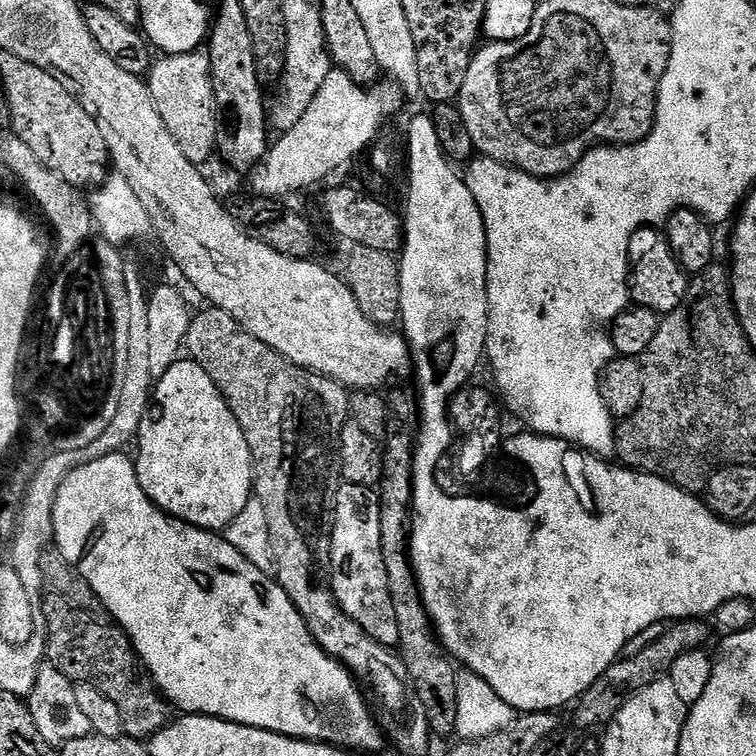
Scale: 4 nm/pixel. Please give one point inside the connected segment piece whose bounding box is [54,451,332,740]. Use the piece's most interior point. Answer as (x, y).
(219, 637)

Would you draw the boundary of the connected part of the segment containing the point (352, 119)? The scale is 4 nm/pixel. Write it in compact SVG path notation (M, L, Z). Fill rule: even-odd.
M334 70L326 74L326 82L322 82L322 90L314 94L314 102L306 106L306 114L303 114L295 124L294 130L283 133L279 137L280 141L277 144L275 141L269 147L268 155L251 169L252 188L256 191L253 193L260 198L284 198L280 196L286 195L287 192L300 192L303 188L312 188L319 180L326 179L331 172L346 167L379 134L384 122L404 108L406 103L404 91L394 82L387 83L373 83L368 86L373 88L368 88L353 80L348 72Z

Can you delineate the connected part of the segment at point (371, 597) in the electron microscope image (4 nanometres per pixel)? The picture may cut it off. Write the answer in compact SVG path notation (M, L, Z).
M347 482L341 483L336 492L336 511L332 522L332 537L330 538L330 566L332 578L332 593L338 606L358 626L370 634L382 646L395 649L399 645L398 621L394 614L394 598L390 598L390 582L386 578L386 562L382 562L382 514L380 513L380 494L376 488L367 488Z

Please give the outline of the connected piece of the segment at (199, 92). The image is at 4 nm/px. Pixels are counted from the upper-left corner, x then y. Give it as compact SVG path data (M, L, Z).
M200 50L161 55L153 63L146 83L154 106L158 106L158 114L162 114L162 122L166 122L166 130L178 142L182 154L192 164L204 166L216 152L216 99L207 55Z

